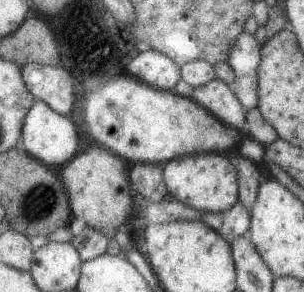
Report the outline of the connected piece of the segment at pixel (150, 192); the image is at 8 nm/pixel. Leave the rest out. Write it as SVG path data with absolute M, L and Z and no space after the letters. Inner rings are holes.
M136 163L131 168L130 185L151 202L161 202L168 192L162 164Z

